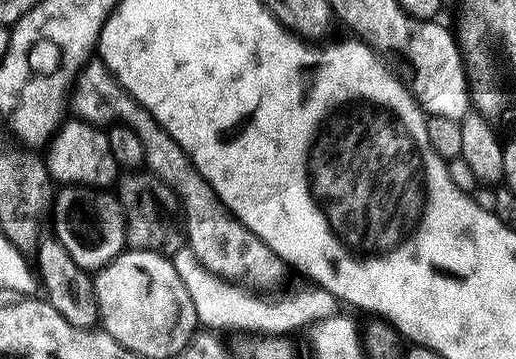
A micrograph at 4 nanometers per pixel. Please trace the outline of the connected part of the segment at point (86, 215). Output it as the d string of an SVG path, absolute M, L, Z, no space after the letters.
M65 185L56 192L51 203L52 234L75 257L75 265L96 273L126 250L129 226L125 223L125 210L112 190L84 185Z

